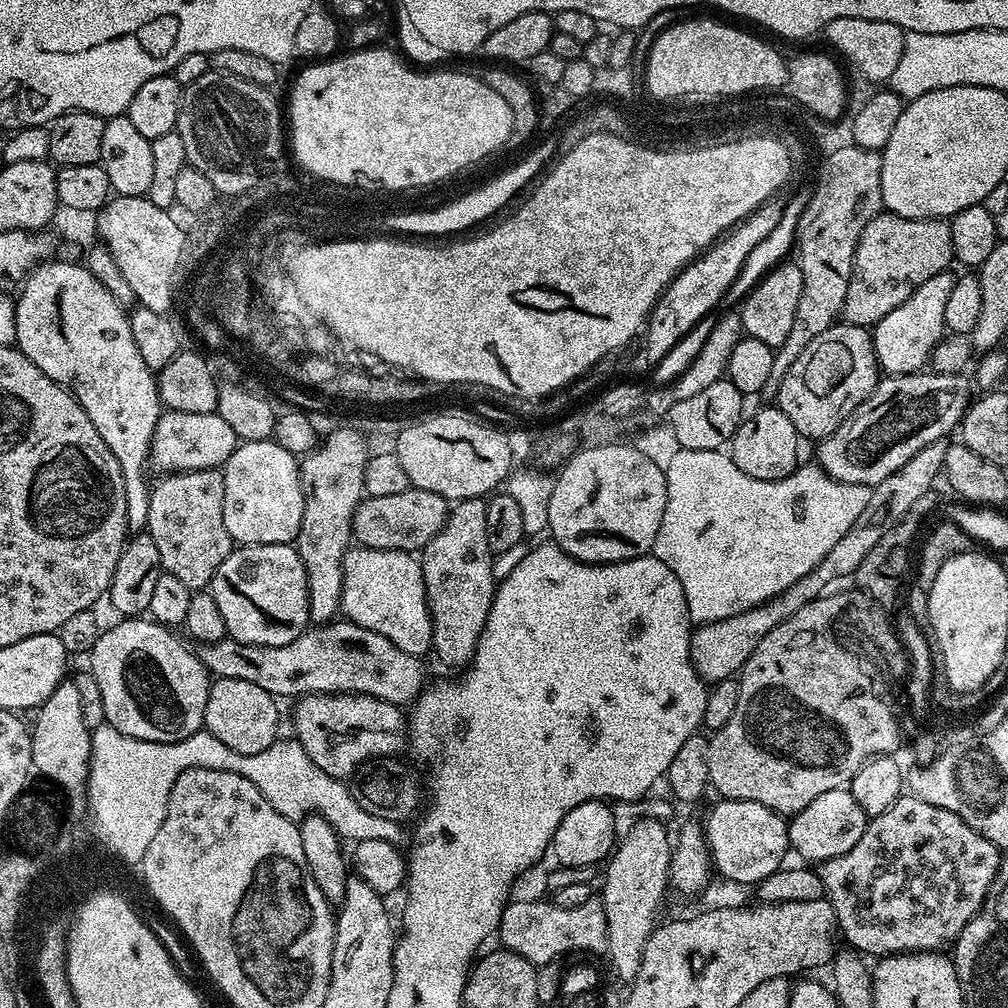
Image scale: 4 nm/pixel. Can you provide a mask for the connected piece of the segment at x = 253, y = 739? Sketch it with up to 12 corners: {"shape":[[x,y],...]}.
{"shape":[[242,678],[208,686],[204,728],[238,754],[278,739],[277,697]]}

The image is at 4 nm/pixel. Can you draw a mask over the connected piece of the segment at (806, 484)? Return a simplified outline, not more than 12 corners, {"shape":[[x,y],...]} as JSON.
{"shape":[[724,450],[666,463],[657,556],[693,625],[810,574],[872,488]]}

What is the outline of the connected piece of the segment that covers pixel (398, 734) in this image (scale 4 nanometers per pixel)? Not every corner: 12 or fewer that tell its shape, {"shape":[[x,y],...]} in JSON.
{"shape":[[357,692],[295,701],[295,739],[349,778],[406,748],[401,705]]}

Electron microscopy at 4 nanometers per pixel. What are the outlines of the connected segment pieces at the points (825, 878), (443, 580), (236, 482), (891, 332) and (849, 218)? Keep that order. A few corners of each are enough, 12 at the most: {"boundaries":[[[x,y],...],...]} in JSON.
{"boundaries":[[[901,794],[819,861],[843,943],[951,949],[1001,849]],[[458,500],[422,550],[432,652],[472,662],[498,579],[486,503]],[[275,439],[222,465],[222,518],[237,545],[292,544],[300,460]],[[951,271],[922,282],[871,329],[881,373],[931,361],[946,335]],[[880,152],[825,155],[796,227],[802,298],[765,397],[846,302],[885,211]]]}

